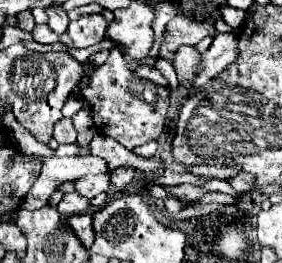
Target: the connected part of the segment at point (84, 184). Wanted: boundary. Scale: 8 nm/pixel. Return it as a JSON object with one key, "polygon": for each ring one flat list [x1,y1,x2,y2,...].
{"polygon":[[104,172,104,174,98,174,98,176,82,176,80,180,76,180,76,190,82,196,86,196,88,200,92,200,100,192,108,192,108,188,110,188,108,174,110,172]]}

